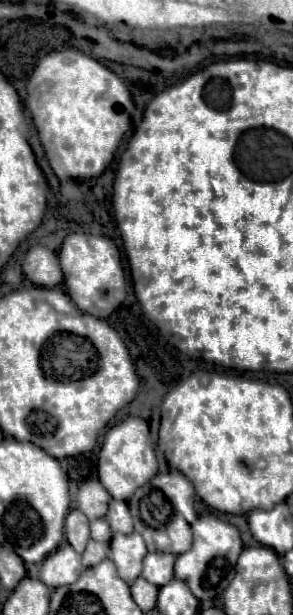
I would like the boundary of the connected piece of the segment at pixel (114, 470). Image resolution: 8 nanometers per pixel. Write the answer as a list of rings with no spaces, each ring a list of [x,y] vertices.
[[[126,418],[106,432],[98,456],[98,478],[104,484],[104,488],[108,488],[114,500],[124,500],[124,502],[130,500],[136,488],[140,488],[140,484],[146,484],[158,472],[156,456],[148,434],[150,434],[148,424],[142,418]]]

